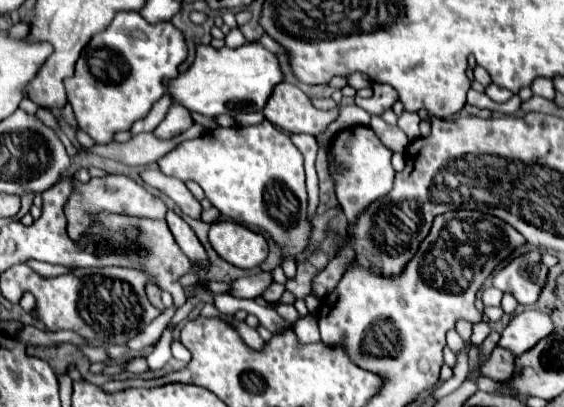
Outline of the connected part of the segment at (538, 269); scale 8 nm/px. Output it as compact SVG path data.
M539 250L515 258L493 278L493 286L501 292L511 292L519 304L533 304L547 278L547 266L539 258Z

